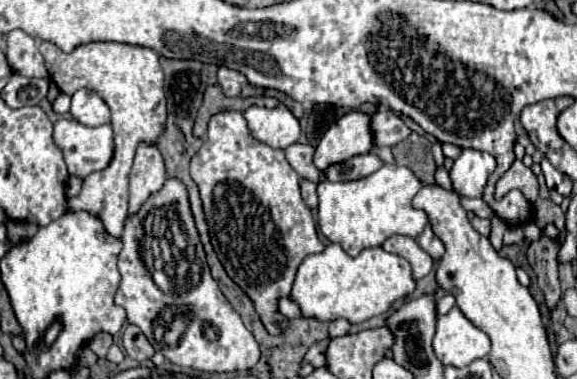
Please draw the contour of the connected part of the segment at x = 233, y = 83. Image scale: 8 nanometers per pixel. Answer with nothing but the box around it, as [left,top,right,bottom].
[217,67,247,97]

